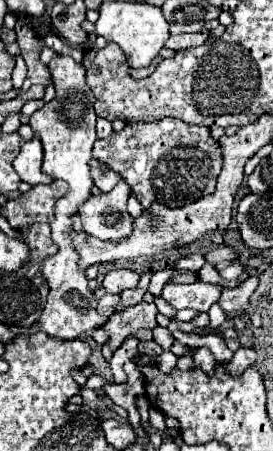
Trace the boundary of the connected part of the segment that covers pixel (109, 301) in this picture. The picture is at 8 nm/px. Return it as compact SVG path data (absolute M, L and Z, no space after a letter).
M104 294L104 296L98 300L98 308L96 308L98 314L110 318L110 316L114 314L114 308L116 308L118 300L120 300L120 296L116 296L116 294Z

